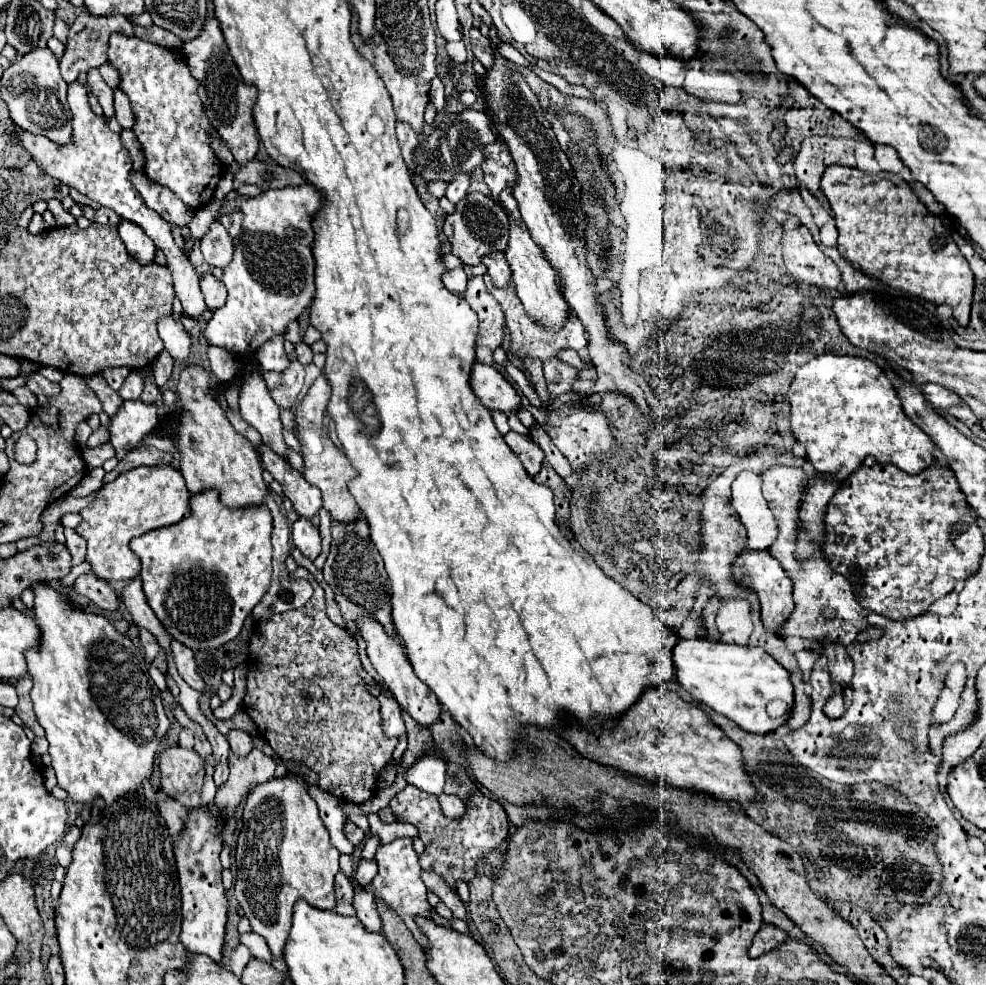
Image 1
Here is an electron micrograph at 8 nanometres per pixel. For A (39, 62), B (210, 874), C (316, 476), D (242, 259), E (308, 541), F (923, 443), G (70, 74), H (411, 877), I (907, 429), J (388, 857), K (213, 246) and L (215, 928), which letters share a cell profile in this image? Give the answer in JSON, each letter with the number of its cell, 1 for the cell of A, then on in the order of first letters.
{"A":1,"B":2,"C":3,"D":4,"E":5,"F":6,"G":7,"H":8,"I":6,"J":8,"K":9,"L":2}

